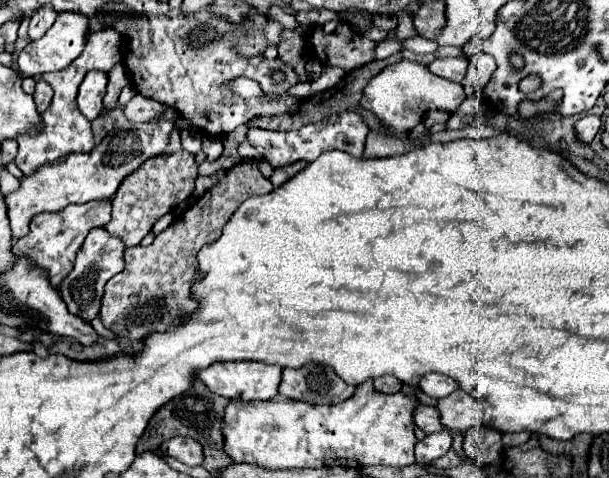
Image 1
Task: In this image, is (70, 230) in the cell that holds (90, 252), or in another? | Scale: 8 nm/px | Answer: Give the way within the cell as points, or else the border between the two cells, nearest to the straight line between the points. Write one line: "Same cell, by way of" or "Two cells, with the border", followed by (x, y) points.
Two cells, with the border (58, 289), (60, 282), (72, 270), (76, 254), (80, 251), (90, 230), (92, 228), (104, 227)

